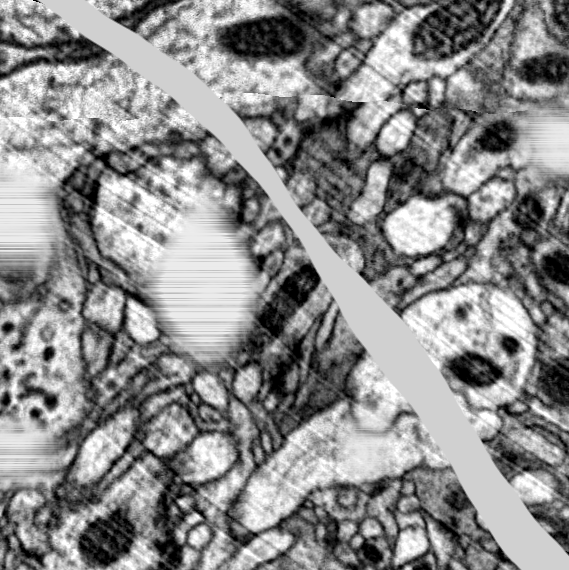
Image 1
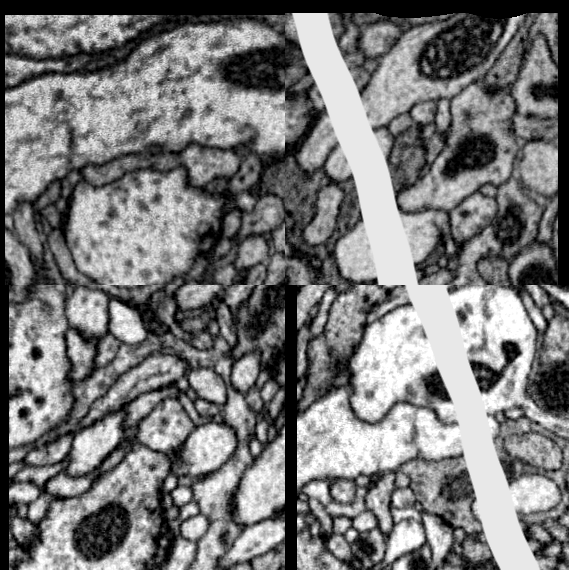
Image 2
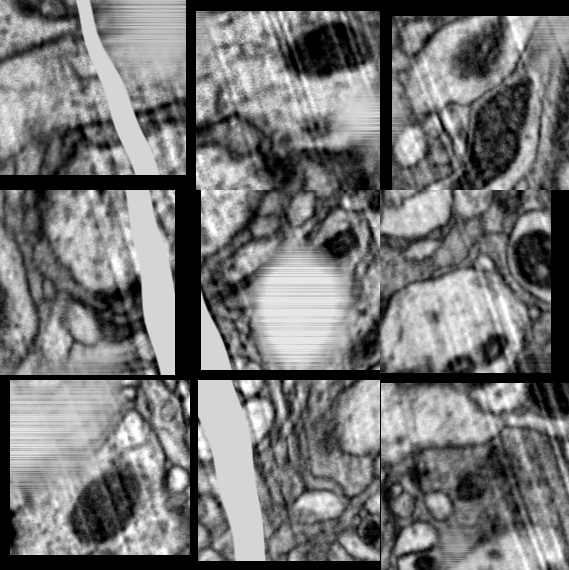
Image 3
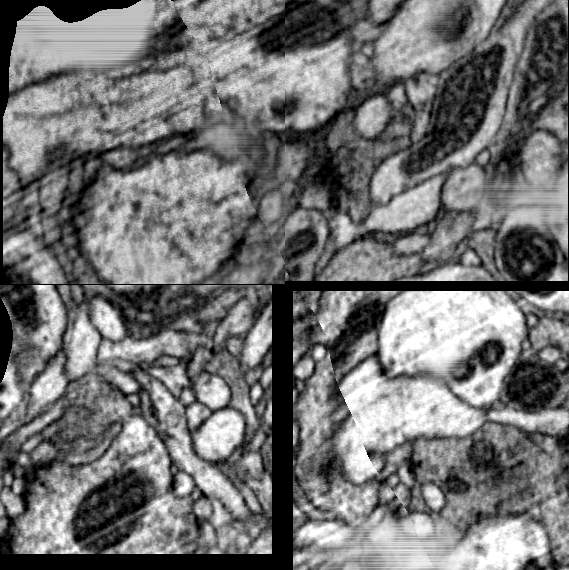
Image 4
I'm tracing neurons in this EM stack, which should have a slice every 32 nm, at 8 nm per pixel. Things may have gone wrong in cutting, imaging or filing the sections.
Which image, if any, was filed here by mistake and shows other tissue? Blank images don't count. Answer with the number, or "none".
none

